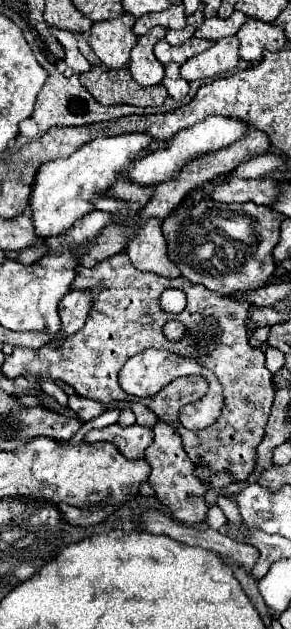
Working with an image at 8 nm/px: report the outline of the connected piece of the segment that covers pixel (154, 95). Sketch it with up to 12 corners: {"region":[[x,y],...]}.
{"region":[[103,65],[79,75],[101,105],[157,107],[163,85],[139,87],[123,67]]}

